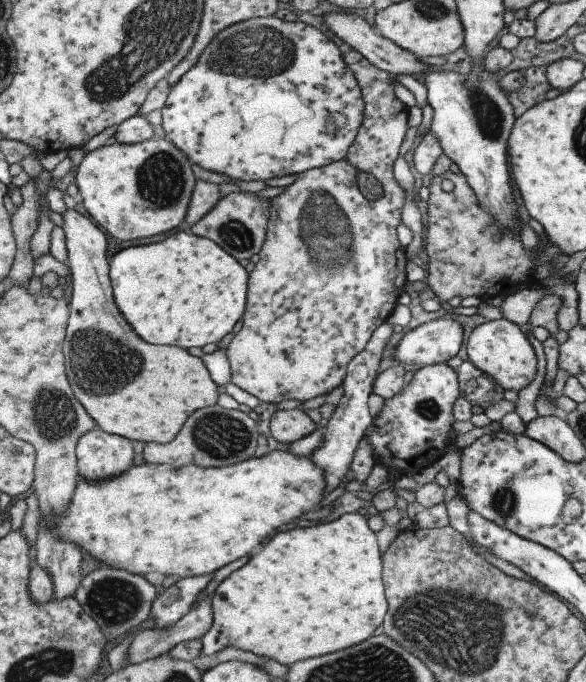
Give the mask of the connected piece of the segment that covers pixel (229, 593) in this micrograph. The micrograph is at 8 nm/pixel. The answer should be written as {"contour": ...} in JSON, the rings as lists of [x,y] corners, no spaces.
{"contour":[[[344,513],[331,522],[303,523],[295,528],[288,528],[282,532],[276,532],[272,538],[269,538],[263,544],[261,550],[237,570],[231,572],[226,578],[216,586],[209,604],[211,606],[211,626],[209,630],[200,638],[201,655],[217,654],[219,650],[233,647],[242,651],[253,653],[259,657],[275,660],[283,666],[295,664],[295,662],[304,661],[310,658],[331,654],[333,651],[343,650],[350,646],[355,646],[370,638],[373,630],[382,624],[383,617],[387,608],[387,601],[384,595],[384,586],[382,581],[382,564],[379,550],[377,549],[377,540],[375,532],[368,527],[368,521],[358,513]]]}

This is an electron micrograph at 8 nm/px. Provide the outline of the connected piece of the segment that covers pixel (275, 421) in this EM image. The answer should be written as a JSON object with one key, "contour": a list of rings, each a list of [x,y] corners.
{"contour":[[[297,409],[274,410],[270,417],[270,434],[275,442],[291,444],[315,430],[315,425],[307,415]]]}

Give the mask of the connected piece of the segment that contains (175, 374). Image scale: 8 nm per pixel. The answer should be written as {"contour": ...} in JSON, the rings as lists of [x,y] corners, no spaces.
{"contour":[[[65,208],[61,218],[67,253],[65,264],[69,267],[72,287],[62,344],[65,376],[71,392],[99,430],[130,441],[167,444],[175,438],[194,410],[216,404],[216,384],[201,359],[192,356],[186,349],[171,345],[151,346],[137,338],[137,334],[129,328],[113,302],[103,232],[93,224],[89,216],[80,214],[73,208]]]}

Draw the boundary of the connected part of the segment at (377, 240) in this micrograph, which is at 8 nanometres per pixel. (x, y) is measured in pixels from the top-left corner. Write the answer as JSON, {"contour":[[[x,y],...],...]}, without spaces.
{"contour":[[[357,51],[345,52],[342,54],[345,66],[352,72],[353,78],[361,90],[363,101],[363,118],[357,134],[347,150],[347,154],[341,158],[326,164],[325,166],[309,169],[300,172],[295,176],[295,182],[286,186],[285,190],[278,196],[269,199],[269,222],[267,222],[267,232],[258,252],[259,260],[254,264],[253,269],[247,276],[247,290],[245,310],[242,316],[241,327],[227,344],[225,358],[229,363],[230,382],[255,396],[260,402],[281,402],[281,400],[296,400],[305,402],[315,397],[334,392],[342,384],[346,373],[346,366],[349,360],[359,354],[369,342],[369,337],[380,324],[383,324],[397,303],[397,298],[401,294],[406,283],[405,279],[405,253],[404,247],[399,245],[395,230],[400,223],[401,208],[405,202],[405,194],[401,186],[393,178],[392,168],[395,158],[399,156],[399,146],[405,138],[407,130],[407,107],[393,95],[391,86],[392,74],[369,64],[365,58]]]}

